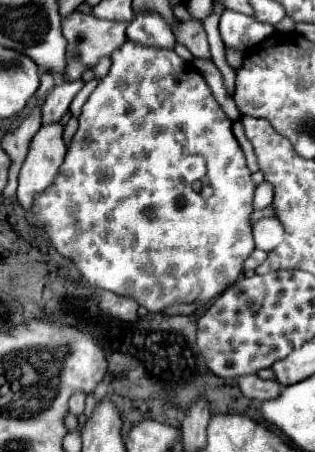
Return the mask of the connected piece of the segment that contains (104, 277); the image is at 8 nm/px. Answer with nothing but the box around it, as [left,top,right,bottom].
[28,40,254,313]

